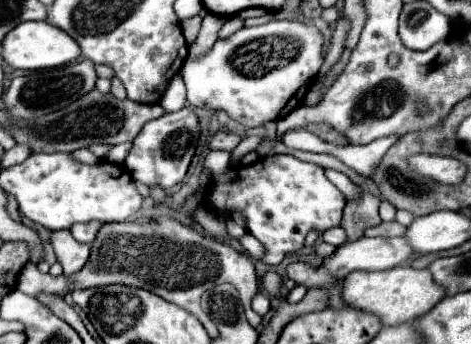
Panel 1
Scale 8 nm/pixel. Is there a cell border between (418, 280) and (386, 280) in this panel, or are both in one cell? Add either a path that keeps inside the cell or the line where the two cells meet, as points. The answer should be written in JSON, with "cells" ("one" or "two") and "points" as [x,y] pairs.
{"cells":"one","points":[[402,273]]}

